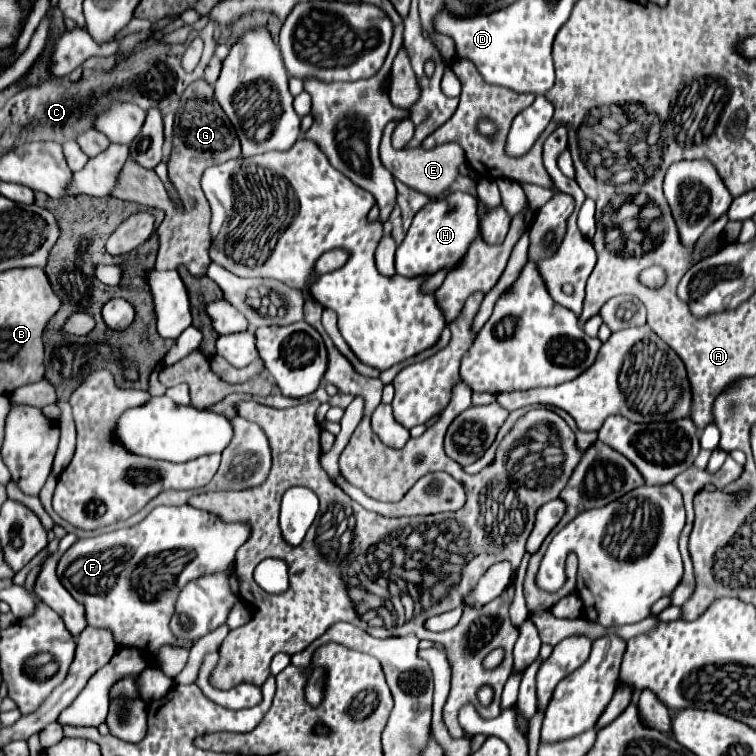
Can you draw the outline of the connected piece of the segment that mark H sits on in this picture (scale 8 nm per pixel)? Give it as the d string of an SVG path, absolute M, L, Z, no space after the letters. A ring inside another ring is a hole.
M452 192L448 196L430 200L412 220L404 242L396 250L396 274L406 278L432 276L438 270L454 270L466 256L470 244L478 236L476 198L466 192Z

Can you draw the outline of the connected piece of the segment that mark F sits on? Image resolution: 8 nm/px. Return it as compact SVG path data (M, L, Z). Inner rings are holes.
M158 506L134 528L80 538L58 562L64 588L86 606L90 626L112 628L120 646L158 654L162 646L190 650L192 640L176 638L168 628L180 590L204 576L230 570L238 548L250 538L250 524L226 524L206 510L184 506Z

